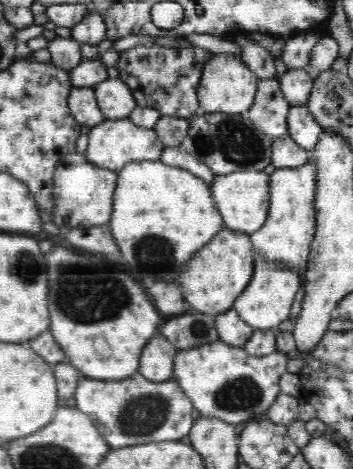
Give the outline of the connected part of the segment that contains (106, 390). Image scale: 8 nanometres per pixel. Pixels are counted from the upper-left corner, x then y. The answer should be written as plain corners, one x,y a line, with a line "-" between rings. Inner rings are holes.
135,372
133,377
121,382
104,382
103,380
87,379
83,376
77,383
74,397
77,403
76,408
90,416
102,438
115,450
125,448
125,446
135,446
135,444
147,444
147,442
155,442
155,440
161,442
161,440
186,438
193,426
194,405
174,379
170,383
155,383
146,380
139,372

